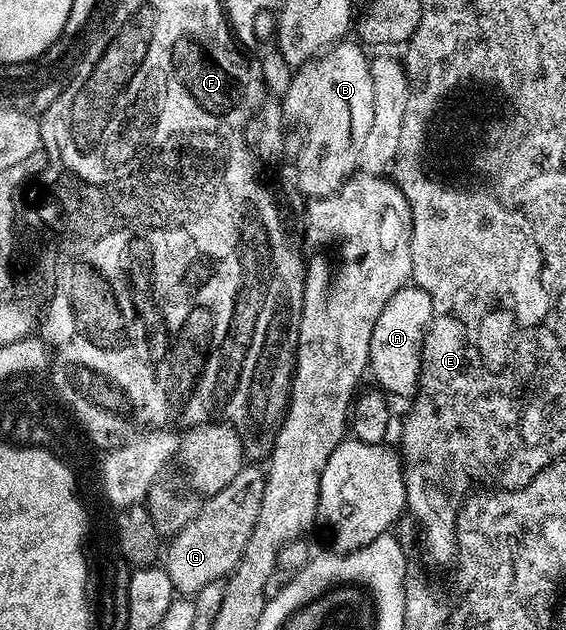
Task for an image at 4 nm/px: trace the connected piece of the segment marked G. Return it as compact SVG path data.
M252 463L246 464L239 475L235 475L227 487L212 494L191 519L191 523L187 523L187 527L183 527L168 542L169 550L166 548L163 553L163 567L180 594L195 595L205 585L228 578L237 568L247 547L247 539L251 539L251 531L255 531L255 519L259 519L265 474L266 470L262 466L260 469Z

